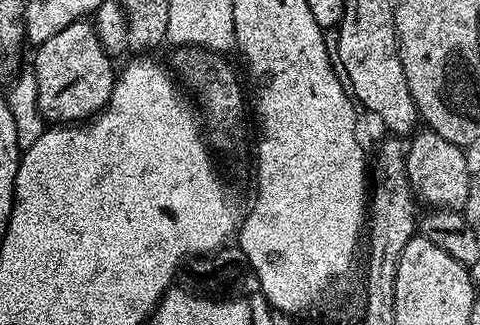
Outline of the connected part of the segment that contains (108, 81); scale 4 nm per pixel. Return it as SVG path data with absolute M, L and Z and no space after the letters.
M84 19L69 23L57 35L45 39L43 45L38 46L35 52L35 66L33 72L37 79L37 107L41 111L44 122L55 127L66 127L72 123L82 123L94 118L102 111L111 98L117 76L113 58L101 47L101 39L97 39L97 31L90 20Z

